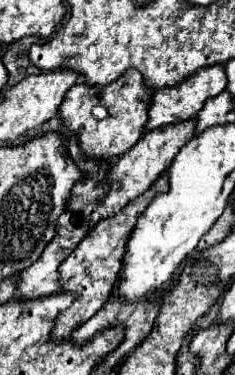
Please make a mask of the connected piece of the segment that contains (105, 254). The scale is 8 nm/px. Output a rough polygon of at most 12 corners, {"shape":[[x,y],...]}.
{"shape":[[168,170],[116,216],[100,220],[60,264],[60,290],[78,300],[58,316],[64,340],[108,300],[128,232]]}

